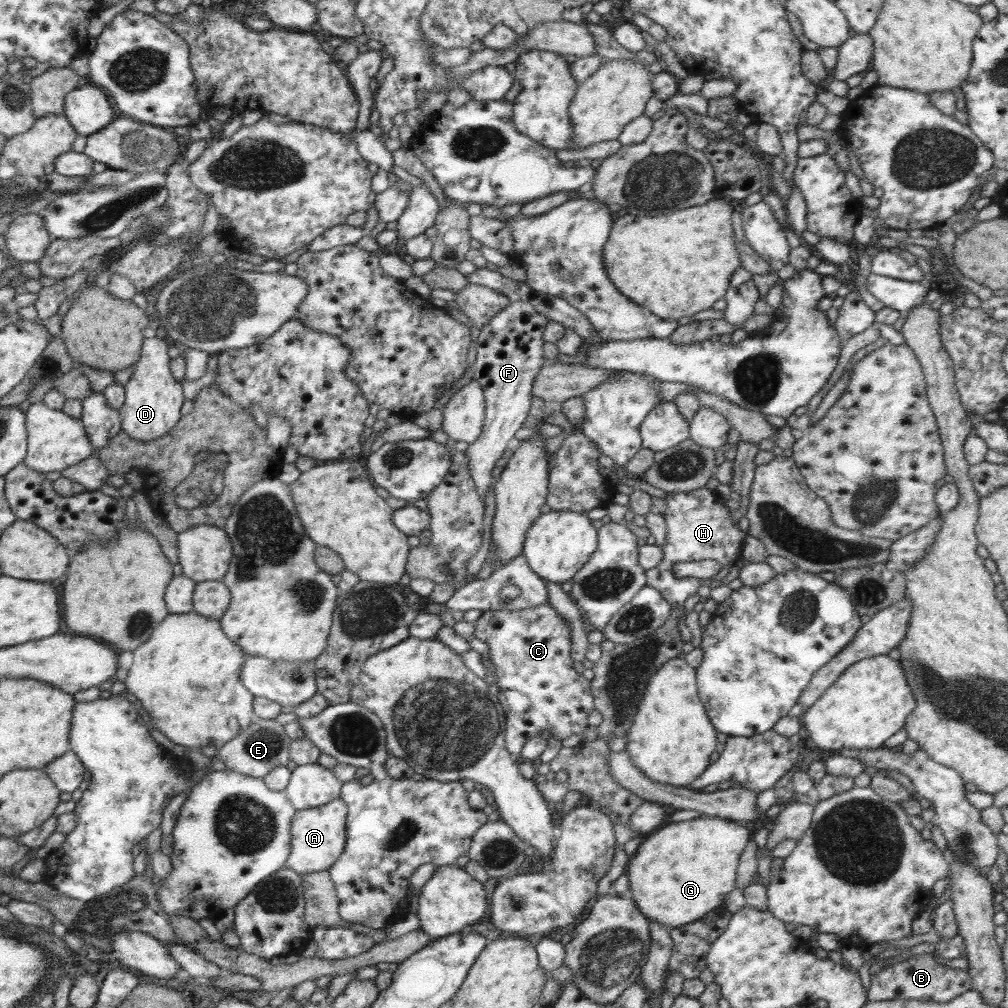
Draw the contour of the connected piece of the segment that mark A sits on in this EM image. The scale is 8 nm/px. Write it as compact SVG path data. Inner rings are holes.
M338 798L317 808L297 810L292 820L290 854L285 866L299 875L328 870L343 853L346 844L348 806Z

